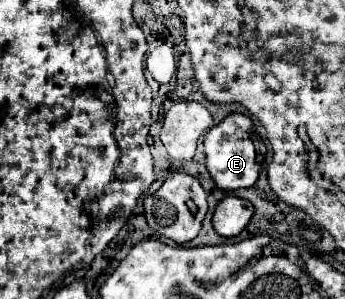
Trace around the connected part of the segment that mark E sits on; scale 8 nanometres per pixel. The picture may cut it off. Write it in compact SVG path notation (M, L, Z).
M230 114L220 124L212 126L204 138L206 150L206 168L212 174L214 182L222 190L250 188L260 176L260 154L252 136L252 120L244 114Z

